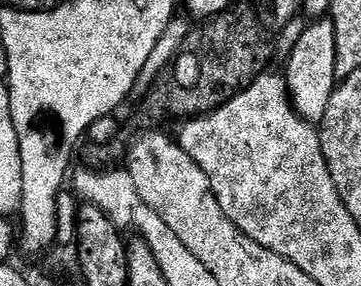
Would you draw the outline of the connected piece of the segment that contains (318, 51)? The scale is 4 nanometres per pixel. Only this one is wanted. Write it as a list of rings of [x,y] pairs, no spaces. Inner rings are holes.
[[[320,18],[307,25],[300,36],[292,54],[286,58],[286,87],[290,91],[291,104],[297,112],[310,123],[318,124],[328,108],[328,102],[337,88],[336,70],[336,32],[328,18]],[[314,23],[314,24],[313,24]]]

